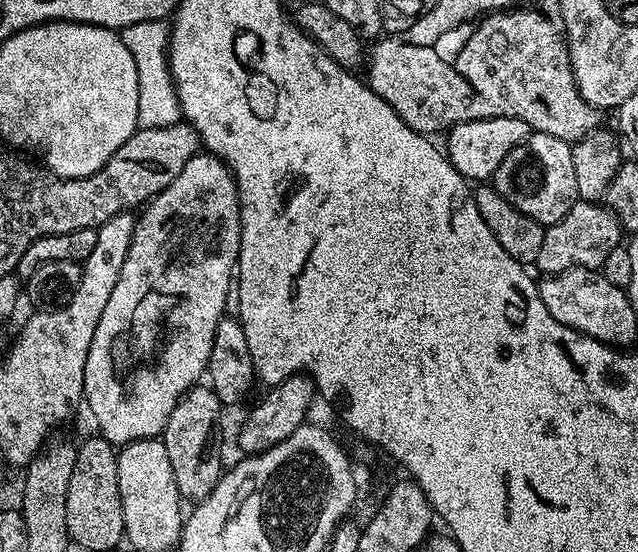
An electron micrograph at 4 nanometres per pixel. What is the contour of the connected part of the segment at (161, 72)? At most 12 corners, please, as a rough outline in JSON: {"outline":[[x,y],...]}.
{"outline":[[167,20],[122,30],[138,67],[138,126],[181,124]]}

